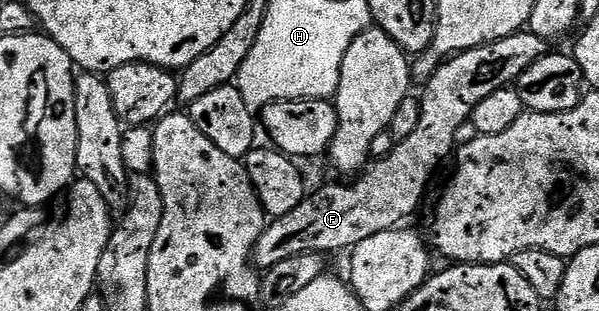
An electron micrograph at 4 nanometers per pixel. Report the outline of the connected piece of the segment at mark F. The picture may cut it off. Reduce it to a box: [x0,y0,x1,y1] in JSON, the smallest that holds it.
[256,30,548,270]

